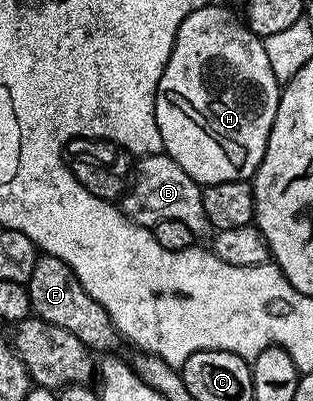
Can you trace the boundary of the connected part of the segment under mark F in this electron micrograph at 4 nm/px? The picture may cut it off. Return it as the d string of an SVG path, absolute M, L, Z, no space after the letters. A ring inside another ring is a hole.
M46 255L40 256L35 262L33 275L27 280L26 286L31 296L32 314L42 319L42 321L47 321L57 327L65 327L65 331L77 335L77 339L81 339L81 343L92 351L98 351L98 349L111 351L114 350L111 348L113 348L115 344L120 344L121 338L119 332L115 330L115 325L111 322L111 317L105 311L105 307L101 307L101 303L97 303L97 299L93 299L93 295L89 295L85 291L85 287L81 287L77 275L61 259L48 257Z

